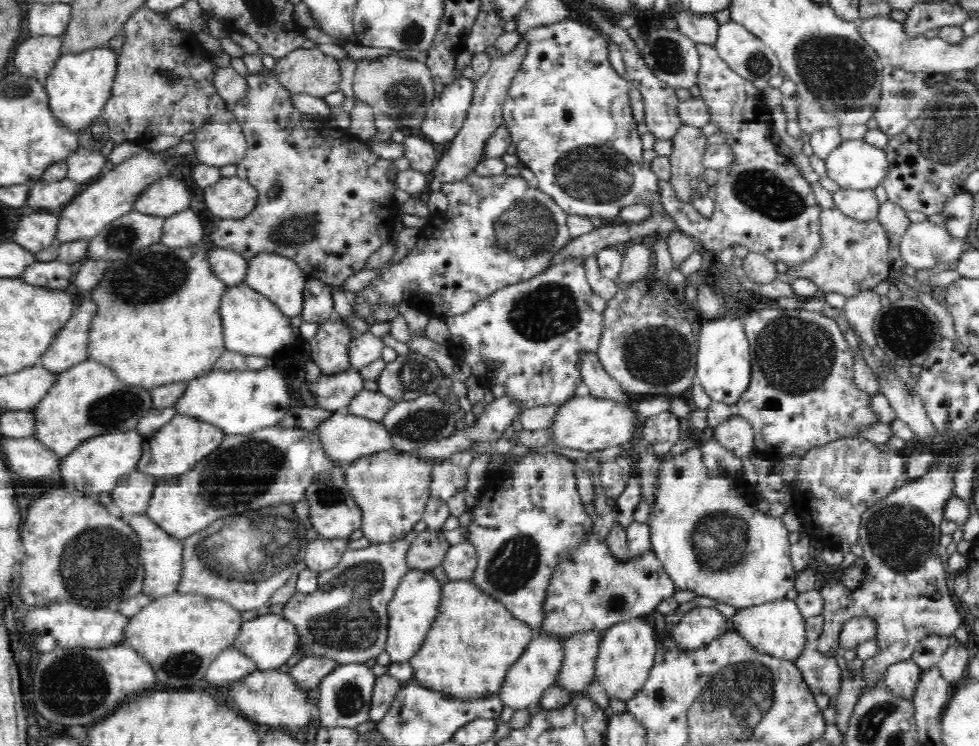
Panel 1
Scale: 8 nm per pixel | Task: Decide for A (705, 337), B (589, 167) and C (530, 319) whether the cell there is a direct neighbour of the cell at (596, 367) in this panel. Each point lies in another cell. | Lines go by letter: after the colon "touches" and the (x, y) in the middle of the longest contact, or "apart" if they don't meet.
A: apart
B: apart
C: touches (579, 359)

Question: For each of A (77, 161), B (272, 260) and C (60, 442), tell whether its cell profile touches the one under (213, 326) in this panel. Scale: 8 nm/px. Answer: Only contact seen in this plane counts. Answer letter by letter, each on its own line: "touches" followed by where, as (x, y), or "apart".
A: apart
B: apart
C: touches (117, 375)

